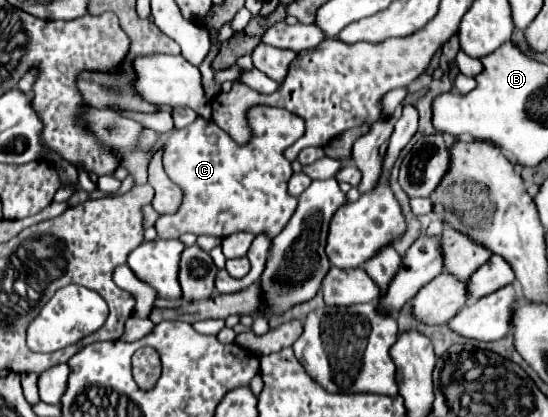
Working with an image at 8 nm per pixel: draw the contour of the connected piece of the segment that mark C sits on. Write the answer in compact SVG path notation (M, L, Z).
M256 106L250 110L250 126L252 140L246 146L238 146L216 122L204 118L196 118L190 126L170 132L164 170L172 182L182 186L184 202L176 214L159 217L154 225L158 238L174 239L184 232L216 238L236 232L264 232L268 238L280 234L298 202L286 190L292 166L284 158L284 150L304 134L304 122L288 110Z

